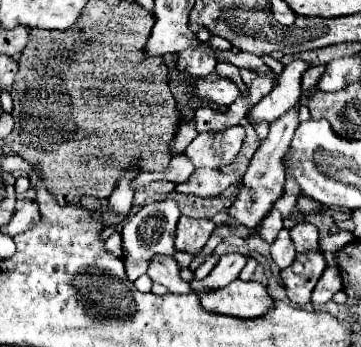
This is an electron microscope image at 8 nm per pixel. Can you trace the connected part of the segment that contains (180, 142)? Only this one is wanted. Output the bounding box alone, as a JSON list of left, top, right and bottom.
[169,121,197,157]

